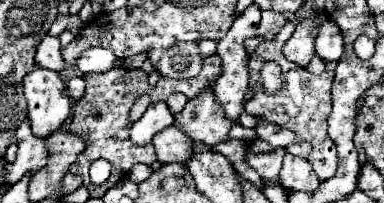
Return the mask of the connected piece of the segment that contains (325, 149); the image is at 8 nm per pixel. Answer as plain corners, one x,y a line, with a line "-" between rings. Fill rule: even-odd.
288,22
272,42
262,42
254,54
250,56
250,86
254,90
254,98
246,104
250,106
250,114
260,116
272,124
278,124
282,128
288,128
296,134
298,142
308,142
312,146
310,154
308,154
308,162
312,164
316,176
320,182
332,178
336,174
336,164
338,164
338,156
336,156
336,144
332,142
332,138
328,136
328,114
332,108
332,100
330,100
330,88
332,88
332,80
334,80
334,72
322,72
318,76
306,72
302,66
288,62
282,56
282,48
286,44
286,40
292,36
294,32
294,24
-
264,62
276,62
282,68
282,86
276,94
266,94
260,86
260,70

